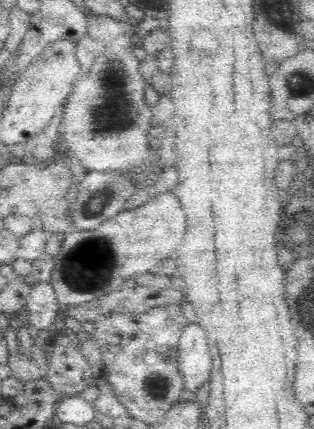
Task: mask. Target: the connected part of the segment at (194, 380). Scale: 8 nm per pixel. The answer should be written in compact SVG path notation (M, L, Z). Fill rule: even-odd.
M189 324L183 328L177 348L177 362L187 390L195 390L205 378L209 378L211 356L201 326Z

